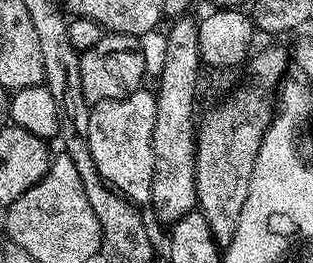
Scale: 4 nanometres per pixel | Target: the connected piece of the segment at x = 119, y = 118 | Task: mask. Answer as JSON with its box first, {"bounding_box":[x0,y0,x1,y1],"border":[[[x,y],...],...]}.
{"bounding_box":[88,89,156,205],"border":[[[139,89],[122,99],[105,99],[93,104],[88,117],[88,149],[96,161],[96,169],[106,178],[107,183],[135,205],[146,205],[150,201],[150,182],[154,172],[152,153],[152,129],[156,125],[156,99],[153,90]]]}

